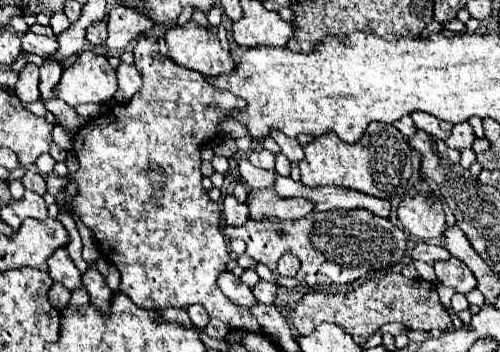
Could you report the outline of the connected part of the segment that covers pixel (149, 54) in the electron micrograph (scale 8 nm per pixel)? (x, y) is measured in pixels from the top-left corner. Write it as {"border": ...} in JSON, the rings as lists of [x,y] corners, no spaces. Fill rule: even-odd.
{"border":[[[141,36],[133,48],[133,54],[135,54],[135,68],[139,70],[141,78],[143,78],[143,88],[125,104],[117,104],[113,106],[109,112],[103,112],[99,118],[95,120],[89,120],[73,138],[73,150],[77,154],[77,160],[79,160],[79,170],[75,174],[67,174],[67,180],[75,180],[77,184],[77,194],[73,198],[73,210],[77,210],[81,222],[93,232],[99,248],[101,248],[101,254],[113,262],[117,266],[117,270],[121,272],[121,292],[129,294],[129,298],[139,306],[139,308],[147,308],[147,310],[161,310],[161,308],[183,308],[183,306],[189,306],[189,304],[201,304],[205,306],[207,314],[211,318],[219,318],[221,322],[225,322],[229,328],[241,328],[241,330],[253,330],[255,334],[261,334],[261,328],[257,324],[257,320],[253,318],[253,314],[247,310],[247,308],[241,308],[237,304],[233,304],[223,292],[221,288],[217,286],[217,274],[221,274],[225,270],[225,264],[229,262],[229,250],[227,250],[227,242],[221,234],[221,228],[219,228],[219,220],[221,220],[221,212],[219,212],[219,206],[217,202],[211,202],[209,196],[207,196],[207,190],[201,186],[201,146],[213,142],[217,136],[219,136],[219,120],[227,120],[231,118],[229,114],[231,112],[241,112],[245,110],[245,102],[237,96],[233,96],[231,92],[227,90],[217,90],[215,86],[211,86],[207,82],[207,78],[195,70],[185,70],[181,66],[177,66],[171,58],[163,56],[157,48],[157,40],[153,36]]]}

